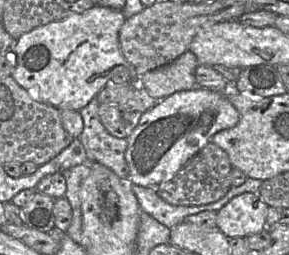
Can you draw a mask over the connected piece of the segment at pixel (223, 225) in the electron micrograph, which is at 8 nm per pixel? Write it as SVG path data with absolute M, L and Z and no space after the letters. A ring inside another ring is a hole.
M243 193L217 211L217 228L228 238L247 237L266 228L269 206L257 193Z

